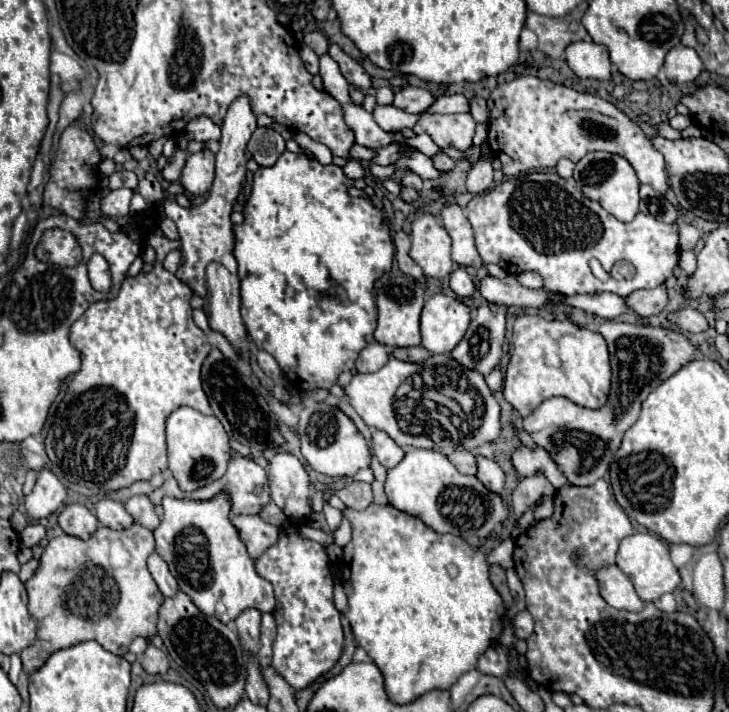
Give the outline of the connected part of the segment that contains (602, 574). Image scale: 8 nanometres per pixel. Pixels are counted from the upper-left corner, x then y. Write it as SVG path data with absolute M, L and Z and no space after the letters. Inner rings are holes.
M612 564L608 568L602 568L596 578L600 582L600 594L610 606L630 612L640 612L644 608L644 602L636 594L630 578L618 566Z

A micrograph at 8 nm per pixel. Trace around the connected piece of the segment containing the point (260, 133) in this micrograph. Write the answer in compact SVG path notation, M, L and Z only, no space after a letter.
M256 128L248 142L248 152L260 166L272 166L284 150L286 142L274 128Z

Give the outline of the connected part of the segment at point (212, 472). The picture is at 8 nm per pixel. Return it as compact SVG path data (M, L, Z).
M178 408L166 420L166 442L168 442L168 468L178 480L182 492L190 494L220 480L230 460L228 434L220 426L218 418L200 414L194 408Z

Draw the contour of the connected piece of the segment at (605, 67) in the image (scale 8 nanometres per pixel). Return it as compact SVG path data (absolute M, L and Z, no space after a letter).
M592 40L572 42L566 48L566 62L578 78L596 78L596 80L610 78L612 64L608 58L608 48L594 44Z

